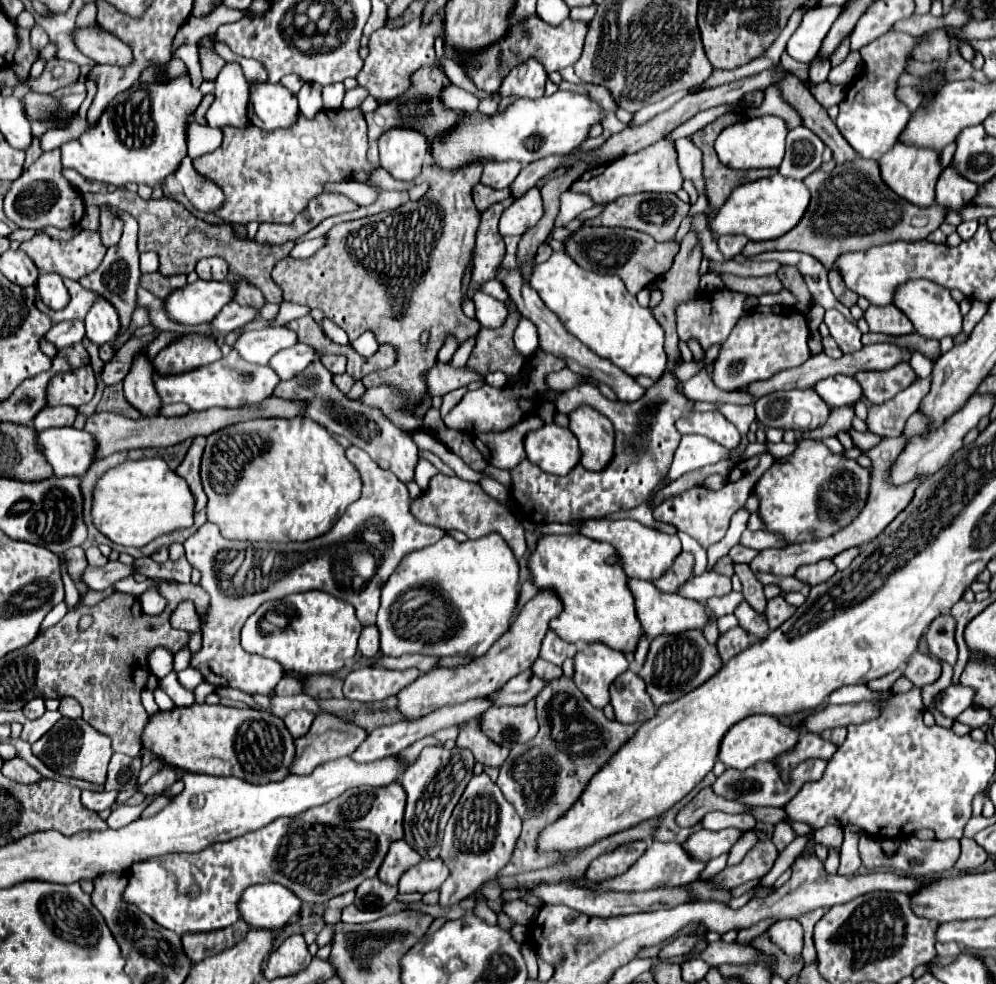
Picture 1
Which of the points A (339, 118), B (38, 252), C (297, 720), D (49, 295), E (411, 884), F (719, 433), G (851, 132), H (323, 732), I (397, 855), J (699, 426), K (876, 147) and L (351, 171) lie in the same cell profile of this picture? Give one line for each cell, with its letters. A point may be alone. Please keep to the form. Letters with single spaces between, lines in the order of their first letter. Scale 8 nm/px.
A L
B
C
D
E
F J
G K
H
I

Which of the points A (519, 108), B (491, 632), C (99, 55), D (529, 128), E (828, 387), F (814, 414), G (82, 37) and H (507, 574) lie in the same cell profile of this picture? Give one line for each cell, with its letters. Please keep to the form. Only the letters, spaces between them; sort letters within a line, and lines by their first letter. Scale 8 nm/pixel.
A D
B H
C G
E
F

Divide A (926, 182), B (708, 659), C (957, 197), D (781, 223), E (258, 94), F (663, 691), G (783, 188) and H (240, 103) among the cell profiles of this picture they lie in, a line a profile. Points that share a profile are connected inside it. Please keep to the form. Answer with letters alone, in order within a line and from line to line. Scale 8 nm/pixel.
A
B F
C
D G
E
H

